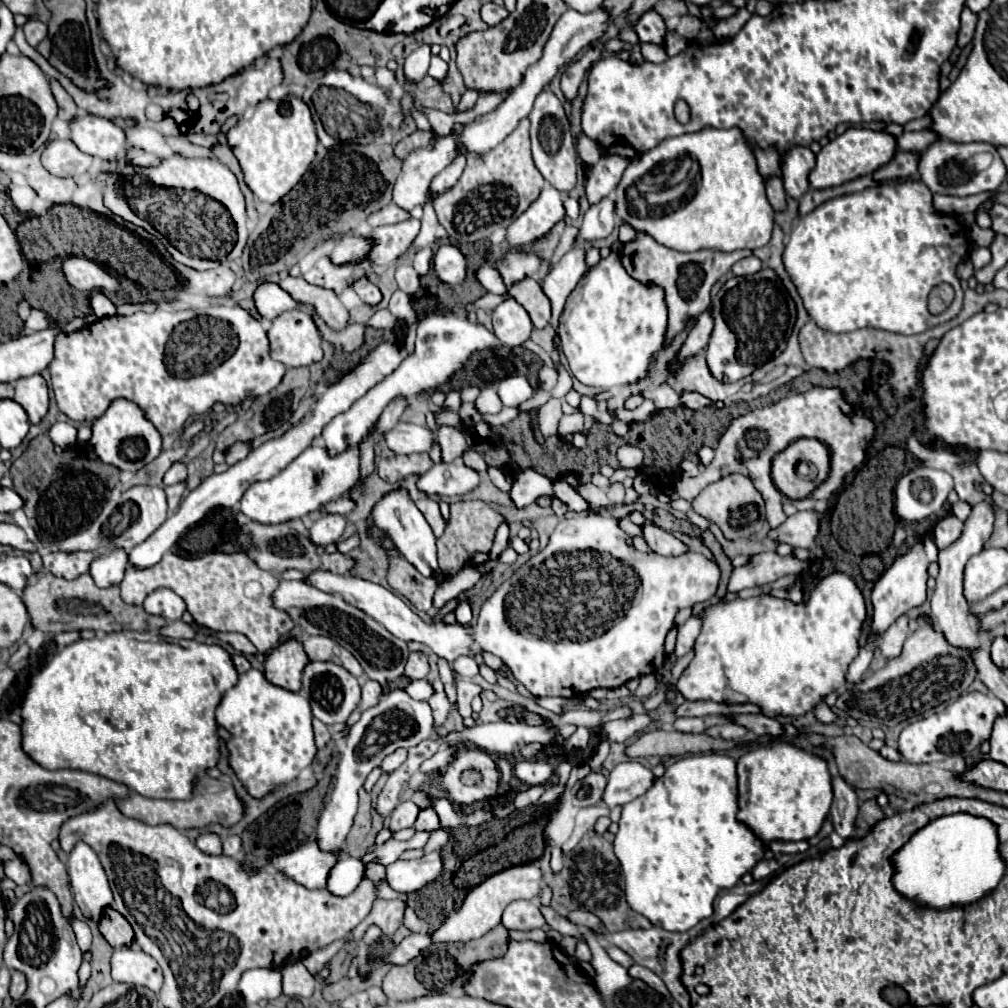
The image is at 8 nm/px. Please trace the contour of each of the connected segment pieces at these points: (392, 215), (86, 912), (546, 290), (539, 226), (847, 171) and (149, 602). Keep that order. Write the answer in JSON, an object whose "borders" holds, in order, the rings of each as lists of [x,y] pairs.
{"borders":[[[[389,204],[389,206],[385,206],[385,208],[381,208],[379,212],[375,212],[375,214],[371,214],[369,216],[369,224],[371,226],[387,226],[387,224],[397,224],[397,222],[405,222],[405,220],[409,220],[411,218],[411,214],[407,212],[407,210],[403,210],[403,208],[399,208],[397,204]]],[[[77,842],[73,852],[69,854],[67,870],[71,878],[73,898],[83,918],[99,924],[105,906],[113,906],[113,894],[107,874],[93,848],[85,842]]],[[[581,246],[573,248],[571,252],[567,252],[559,260],[557,266],[551,268],[551,272],[541,282],[543,294],[551,300],[552,318],[550,322],[553,324],[556,332],[555,348],[551,353],[551,358],[556,369],[561,366],[559,352],[556,348],[560,344],[558,335],[559,318],[563,312],[563,306],[565,306],[565,300],[569,298],[571,290],[577,286],[579,278],[587,272],[583,256],[585,256],[585,250]]],[[[549,182],[541,190],[539,198],[525,210],[525,216],[519,216],[507,230],[507,240],[511,246],[525,246],[541,238],[551,230],[555,222],[565,216],[561,192],[555,190]]],[[[847,128],[841,136],[833,138],[827,146],[817,152],[817,164],[809,174],[811,188],[829,188],[843,182],[855,180],[865,174],[873,174],[877,168],[887,164],[897,150],[895,138],[885,132],[865,130],[865,128]]],[[[159,588],[159,590],[151,592],[151,594],[145,598],[143,608],[145,608],[149,614],[163,616],[163,618],[167,618],[167,620],[179,620],[181,614],[185,612],[185,602],[183,602],[173,590]]]]}

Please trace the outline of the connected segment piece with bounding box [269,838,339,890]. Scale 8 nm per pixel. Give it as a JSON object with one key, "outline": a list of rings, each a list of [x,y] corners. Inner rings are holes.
{"outline":[[[305,840],[297,848],[271,856],[269,864],[285,874],[287,878],[295,880],[297,884],[315,890],[325,888],[331,868],[339,862],[339,850],[323,852],[317,840]]]}

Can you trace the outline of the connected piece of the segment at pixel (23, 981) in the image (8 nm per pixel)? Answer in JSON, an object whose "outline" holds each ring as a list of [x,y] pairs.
{"outline":[[[15,970],[11,974],[11,990],[9,990],[9,994],[11,994],[11,998],[17,1000],[25,992],[27,992],[27,978],[25,978],[25,974],[19,974],[19,970]]]}

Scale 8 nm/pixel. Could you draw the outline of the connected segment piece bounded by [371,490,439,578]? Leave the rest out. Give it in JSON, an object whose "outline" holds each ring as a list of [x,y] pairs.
{"outline":[[[399,490],[399,492],[393,492],[389,496],[385,496],[375,508],[373,508],[373,514],[371,514],[373,522],[385,530],[393,542],[397,544],[399,552],[405,556],[407,562],[411,562],[425,578],[429,576],[435,576],[439,572],[439,560],[437,560],[437,546],[435,546],[435,536],[431,532],[431,526],[427,524],[425,516],[419,512],[419,508],[409,500],[409,496]]]}

